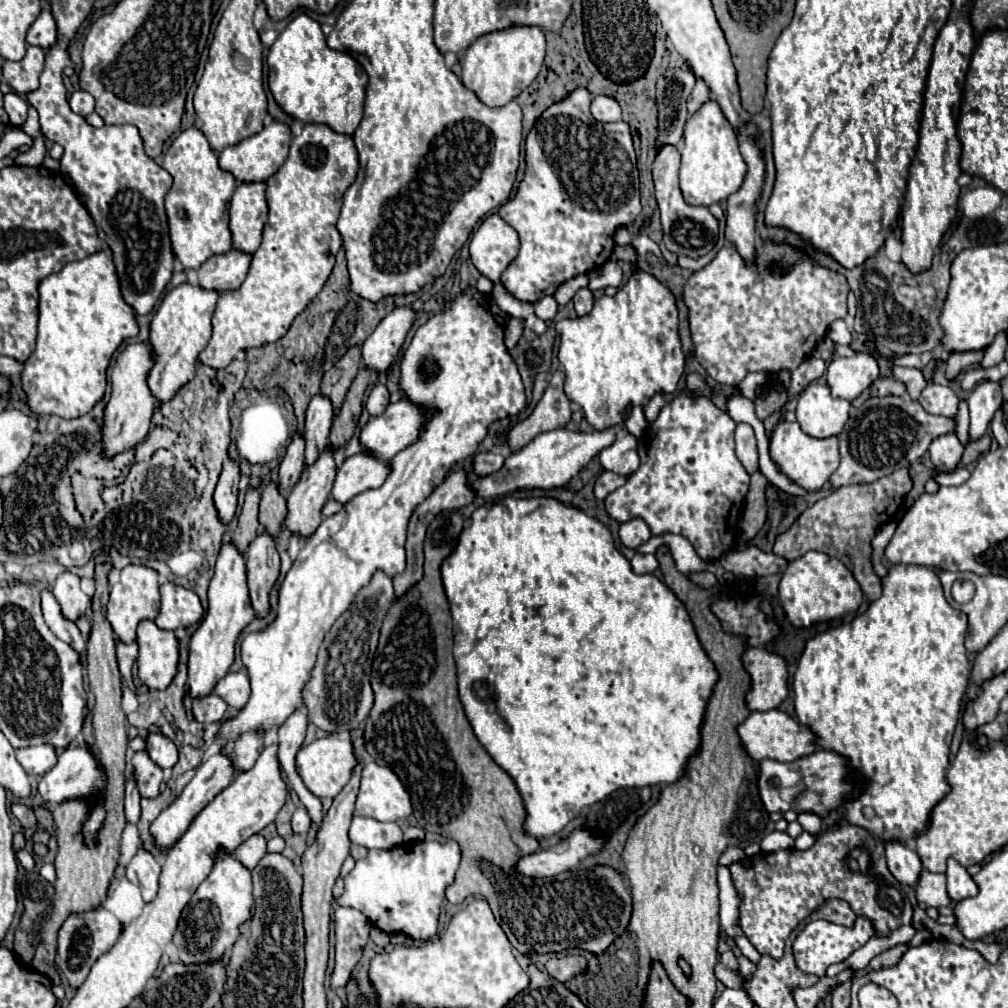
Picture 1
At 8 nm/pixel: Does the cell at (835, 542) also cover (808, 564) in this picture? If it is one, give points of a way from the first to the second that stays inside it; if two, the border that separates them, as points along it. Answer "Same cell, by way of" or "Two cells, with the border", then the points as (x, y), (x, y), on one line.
Two cells, with the border (788, 562), (794, 561), (805, 555), (807, 551), (812, 550), (836, 557), (853, 572), (855, 579), (857, 579), (863, 590), (865, 600)

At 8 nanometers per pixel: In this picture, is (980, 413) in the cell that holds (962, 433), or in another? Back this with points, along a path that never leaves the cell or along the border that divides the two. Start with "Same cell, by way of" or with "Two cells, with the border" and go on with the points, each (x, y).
Two cells, with the border (966, 400), (970, 411), (970, 442)

